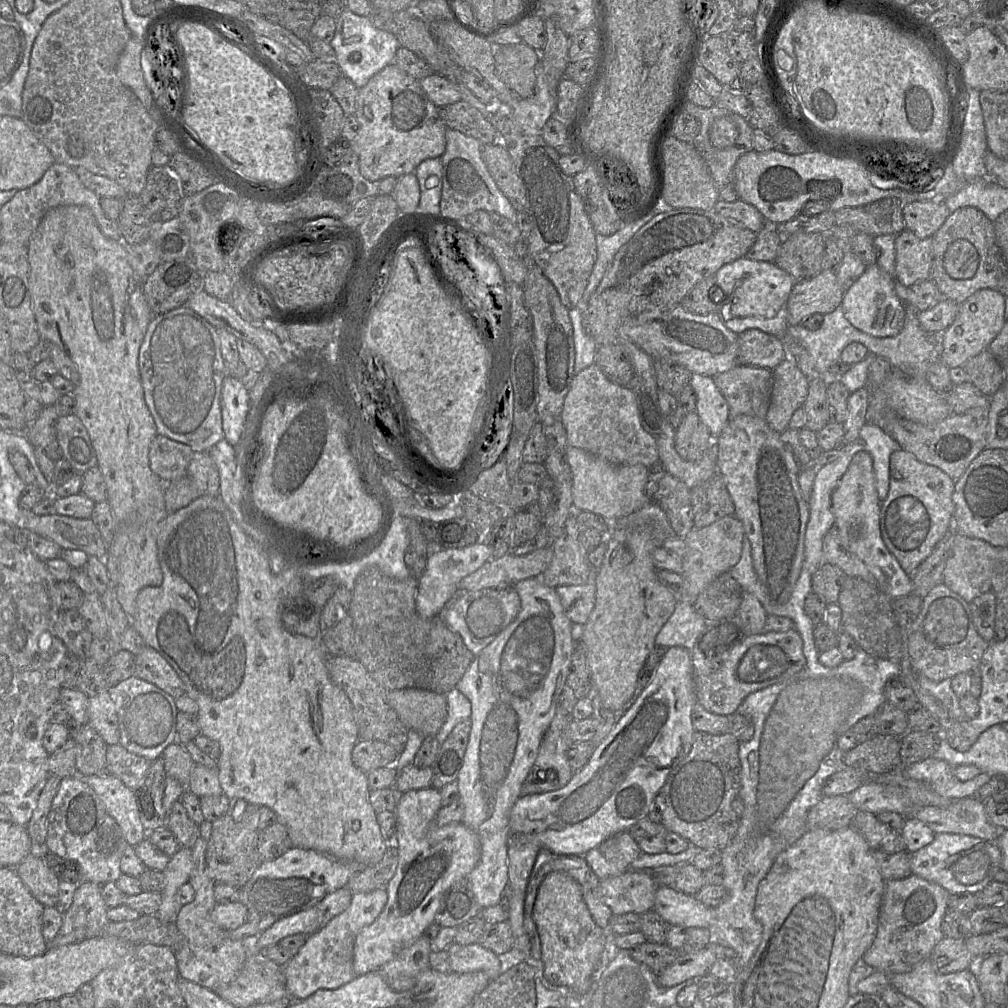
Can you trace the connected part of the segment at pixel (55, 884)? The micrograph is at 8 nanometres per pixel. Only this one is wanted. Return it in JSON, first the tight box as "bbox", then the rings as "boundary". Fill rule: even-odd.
{"bbox":[14,852,60,906],"boundary":[[[31,852],[14,869],[30,893],[42,905],[58,906],[60,880],[38,853]]]}

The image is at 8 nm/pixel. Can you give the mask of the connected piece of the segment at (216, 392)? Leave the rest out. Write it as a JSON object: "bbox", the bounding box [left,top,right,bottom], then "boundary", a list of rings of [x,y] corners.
{"bbox":[138,305,228,453],"boundary":[[[187,305],[154,315],[139,348],[138,368],[144,399],[154,419],[158,435],[183,443],[195,453],[208,452],[224,439],[221,394],[228,370],[222,358],[217,328],[208,320]]]}

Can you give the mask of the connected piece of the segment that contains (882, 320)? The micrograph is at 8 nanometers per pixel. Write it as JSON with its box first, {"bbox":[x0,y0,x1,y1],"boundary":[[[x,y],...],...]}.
{"bbox":[841,264,905,337],"boundary":[[[877,264],[867,266],[863,274],[844,293],[841,307],[852,326],[874,337],[896,336],[904,326],[905,308],[896,293],[895,280]]]}

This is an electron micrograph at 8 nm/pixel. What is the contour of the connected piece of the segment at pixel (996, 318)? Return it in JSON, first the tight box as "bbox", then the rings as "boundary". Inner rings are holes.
{"bbox":[939,289,1006,369],"boundary":[[[981,289],[960,304],[954,322],[942,334],[943,351],[939,360],[949,369],[963,367],[970,358],[988,349],[1006,322],[1005,299],[995,290]]]}

